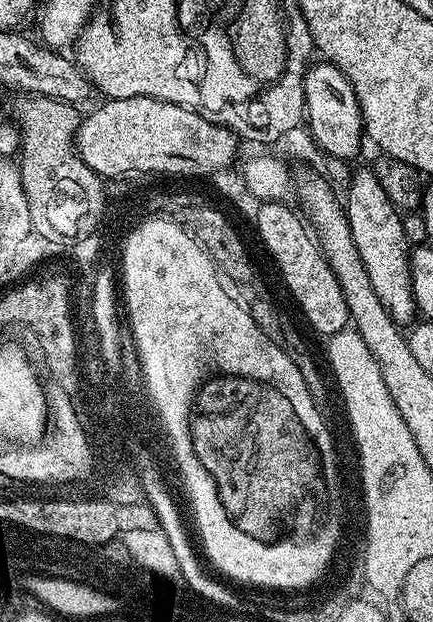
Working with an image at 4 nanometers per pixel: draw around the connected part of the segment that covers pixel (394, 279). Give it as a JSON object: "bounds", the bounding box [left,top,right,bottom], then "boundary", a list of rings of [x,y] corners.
{"bounds":[344,168,416,323],"boundary":[[[373,168],[358,169],[351,175],[350,190],[346,197],[344,193],[344,208],[356,251],[360,251],[364,271],[368,271],[368,279],[372,279],[372,291],[376,291],[391,319],[399,323],[413,322],[416,306],[410,274],[412,245],[404,235],[403,214],[399,206],[389,197]]]}

